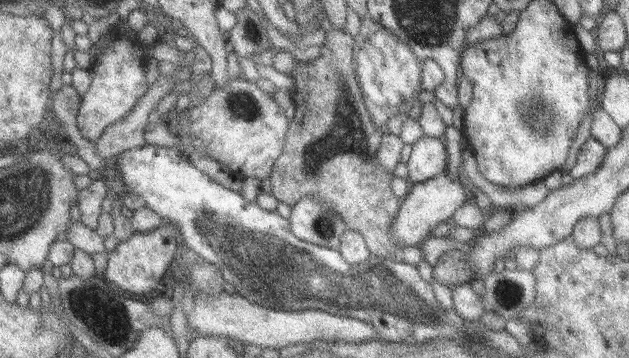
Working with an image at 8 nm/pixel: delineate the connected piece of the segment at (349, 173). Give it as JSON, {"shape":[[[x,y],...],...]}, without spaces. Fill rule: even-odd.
{"shape":[[[329,30],[325,43],[319,47],[320,55],[306,62],[296,60],[289,76],[293,84],[289,93],[294,105],[294,117],[289,121],[282,154],[274,161],[269,178],[270,195],[278,203],[294,205],[303,195],[318,200],[336,212],[348,230],[359,233],[370,257],[394,259],[398,251],[390,240],[390,224],[401,200],[390,190],[392,175],[386,174],[376,159],[381,134],[374,130],[372,121],[364,108],[361,91],[357,84],[353,63],[353,38],[344,30]]]}

